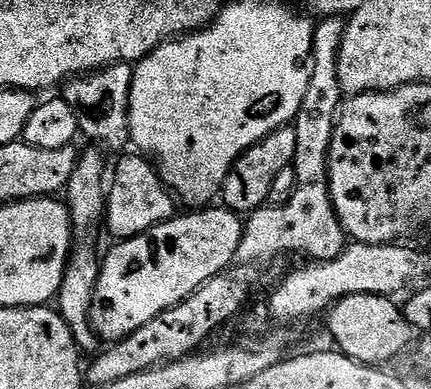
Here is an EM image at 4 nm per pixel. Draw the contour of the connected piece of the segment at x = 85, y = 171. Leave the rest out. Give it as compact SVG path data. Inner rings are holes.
M85 149L64 191L75 244L64 269L63 284L57 294L56 304L74 333L76 346L86 354L97 353L100 348L100 337L92 324L92 306L102 265L100 254L96 252L96 234L99 226L101 229L107 213L108 186L106 176L103 176L106 170L103 157L105 158L105 155L99 149Z

